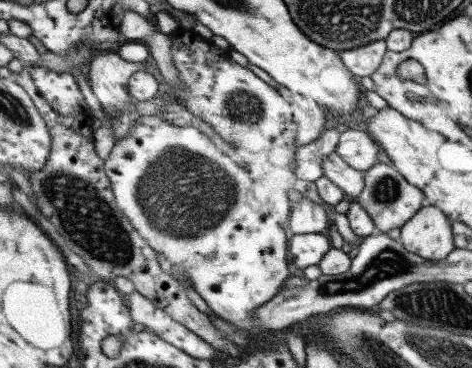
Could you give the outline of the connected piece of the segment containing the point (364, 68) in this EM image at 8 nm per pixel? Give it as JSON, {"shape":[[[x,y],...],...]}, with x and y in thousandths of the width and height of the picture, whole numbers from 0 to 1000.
{"shape":[[[799,109],[784,111],[758,130],[714,139],[714,152],[746,204],[765,212],[782,209],[803,182],[818,136],[814,109]]]}

